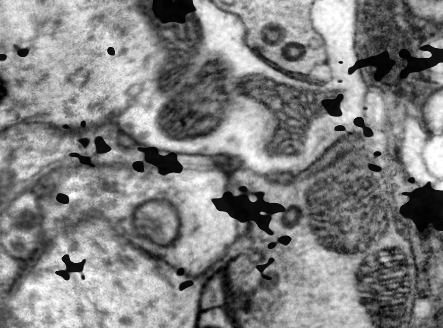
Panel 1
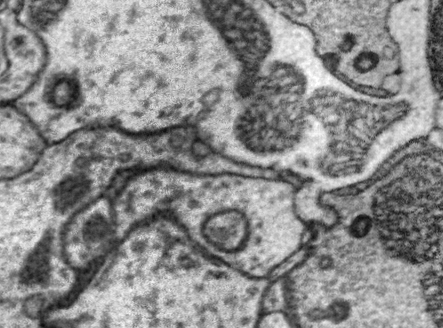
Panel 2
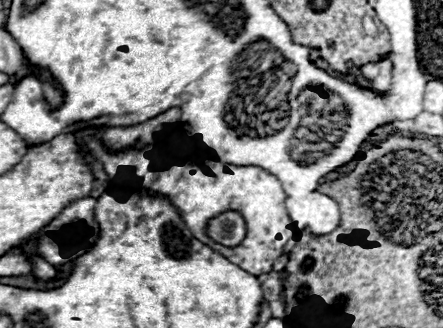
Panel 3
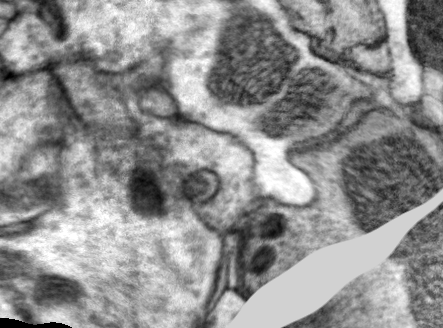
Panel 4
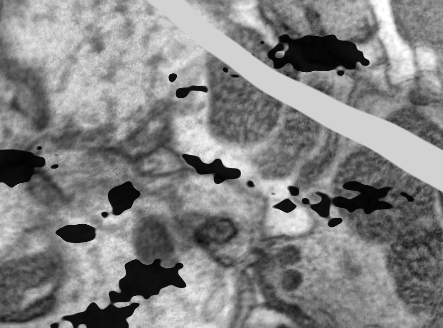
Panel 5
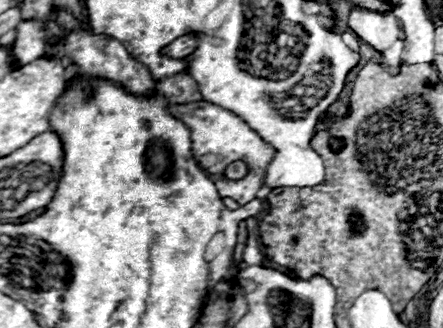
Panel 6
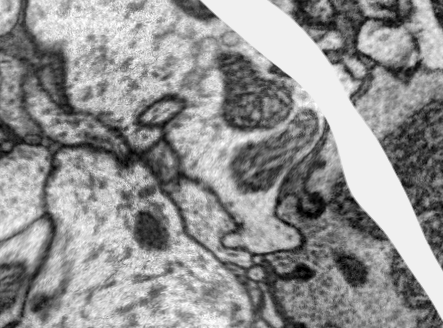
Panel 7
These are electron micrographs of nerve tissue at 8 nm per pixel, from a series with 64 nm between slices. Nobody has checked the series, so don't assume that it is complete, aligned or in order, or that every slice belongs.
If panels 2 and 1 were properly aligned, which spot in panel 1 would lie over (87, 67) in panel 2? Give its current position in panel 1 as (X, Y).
(16, 66)

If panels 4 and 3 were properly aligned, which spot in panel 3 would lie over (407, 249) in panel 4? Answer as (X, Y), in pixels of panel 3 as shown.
(415, 234)

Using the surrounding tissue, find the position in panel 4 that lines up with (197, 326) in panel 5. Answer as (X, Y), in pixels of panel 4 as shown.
(179, 291)

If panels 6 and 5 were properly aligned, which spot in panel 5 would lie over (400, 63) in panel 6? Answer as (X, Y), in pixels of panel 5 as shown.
(387, 79)

